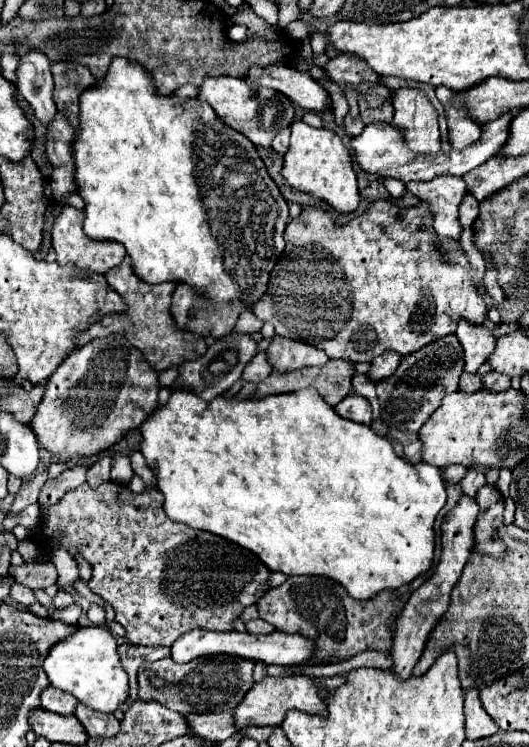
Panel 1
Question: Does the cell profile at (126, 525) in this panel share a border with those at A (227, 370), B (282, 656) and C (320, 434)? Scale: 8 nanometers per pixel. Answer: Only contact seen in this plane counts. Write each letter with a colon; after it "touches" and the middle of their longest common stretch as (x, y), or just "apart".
A: apart
B: touches (202, 628)
C: touches (210, 532)

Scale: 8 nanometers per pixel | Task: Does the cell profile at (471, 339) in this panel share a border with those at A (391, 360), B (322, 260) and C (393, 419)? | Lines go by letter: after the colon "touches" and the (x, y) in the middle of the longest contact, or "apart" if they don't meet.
A: apart
B: touches (468, 321)
C: touches (463, 350)

